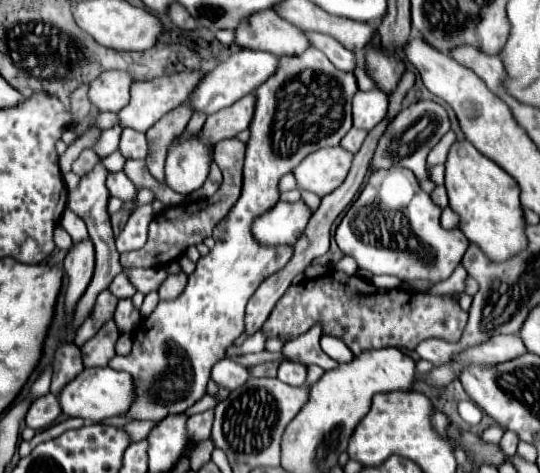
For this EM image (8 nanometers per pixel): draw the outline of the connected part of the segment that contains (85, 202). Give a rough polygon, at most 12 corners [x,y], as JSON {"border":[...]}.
{"border":[[97,164],[67,196],[87,224],[95,274],[75,308],[75,328],[121,272],[107,216],[105,170]]}

